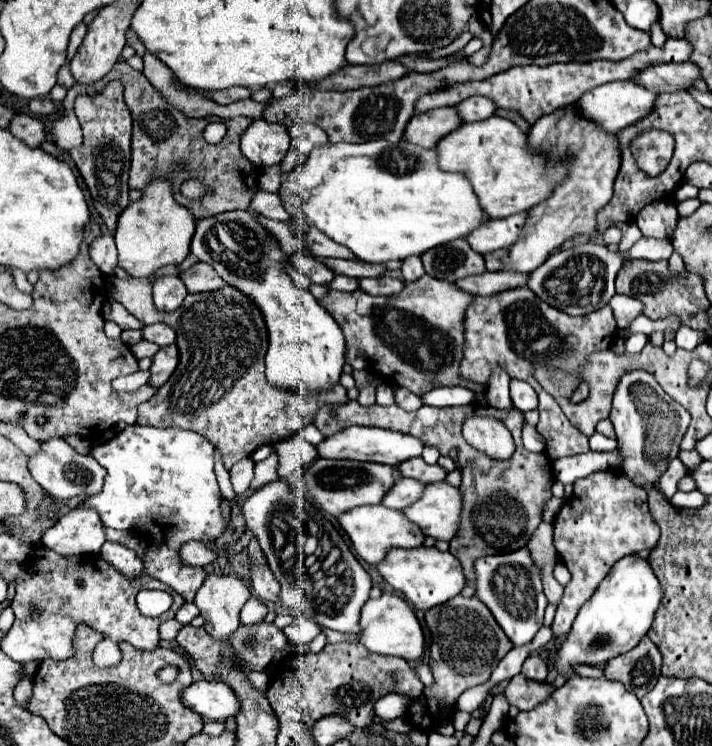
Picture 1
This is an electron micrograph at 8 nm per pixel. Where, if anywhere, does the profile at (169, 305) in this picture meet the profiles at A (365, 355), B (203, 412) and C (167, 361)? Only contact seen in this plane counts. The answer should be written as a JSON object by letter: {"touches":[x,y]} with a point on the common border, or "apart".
{"A":"apart","B":{"touches":[162,310]},"C":"apart"}

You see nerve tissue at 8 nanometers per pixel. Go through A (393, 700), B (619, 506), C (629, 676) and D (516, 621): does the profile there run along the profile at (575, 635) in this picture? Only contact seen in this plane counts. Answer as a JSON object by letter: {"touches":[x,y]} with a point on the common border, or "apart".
{"A":"apart","B":{"touches":[594,592]},"C":{"touches":[625,652]},"D":"apart"}

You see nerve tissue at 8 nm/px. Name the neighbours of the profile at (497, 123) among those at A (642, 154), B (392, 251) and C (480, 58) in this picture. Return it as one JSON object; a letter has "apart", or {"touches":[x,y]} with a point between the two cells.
{"A":"apart","B":{"touches":[467,180]},"C":"apart"}

